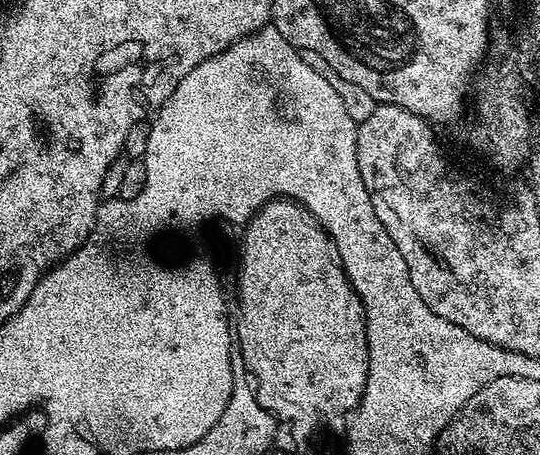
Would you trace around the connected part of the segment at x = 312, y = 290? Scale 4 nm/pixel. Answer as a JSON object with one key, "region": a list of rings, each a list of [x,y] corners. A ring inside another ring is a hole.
{"region":[[[276,199],[267,202],[250,221],[246,222],[243,231],[243,246],[239,249],[239,325],[237,321],[233,329],[233,337],[241,347],[241,359],[257,403],[261,403],[265,411],[272,413],[272,411],[281,411],[281,397],[301,397],[307,405],[315,405],[323,413],[327,413],[325,422],[328,422],[331,417],[336,417],[334,414],[342,412],[343,409],[350,407],[358,409],[363,401],[363,392],[369,375],[367,316],[363,310],[363,300],[355,294],[347,272],[343,270],[339,252],[331,241],[331,236],[312,217],[310,211],[303,208],[299,202],[290,199]]]}

